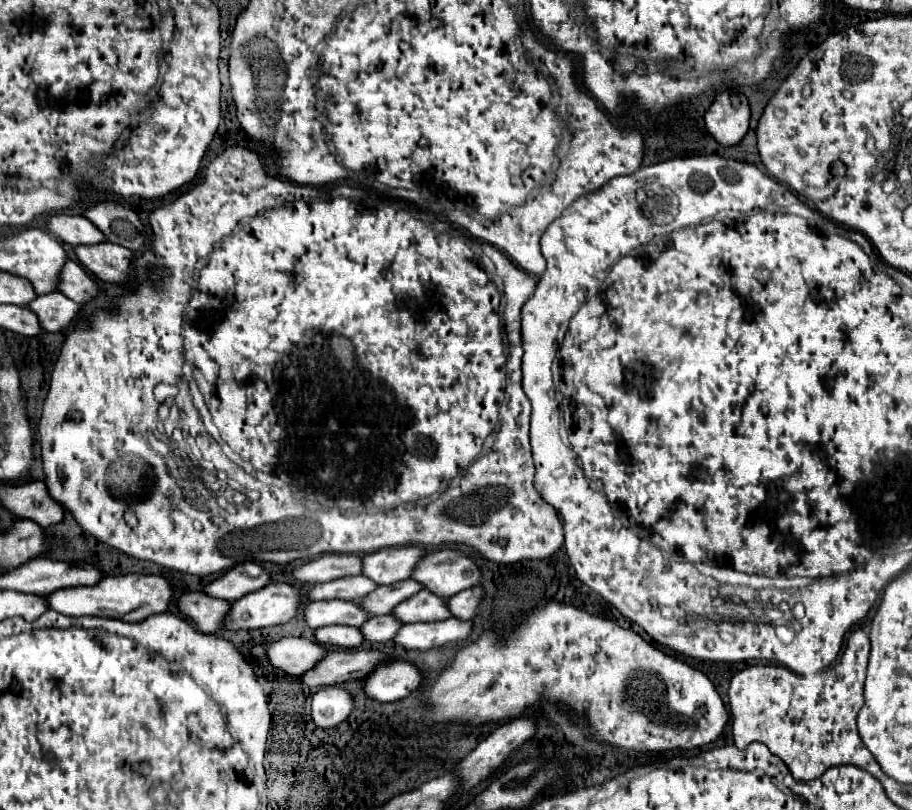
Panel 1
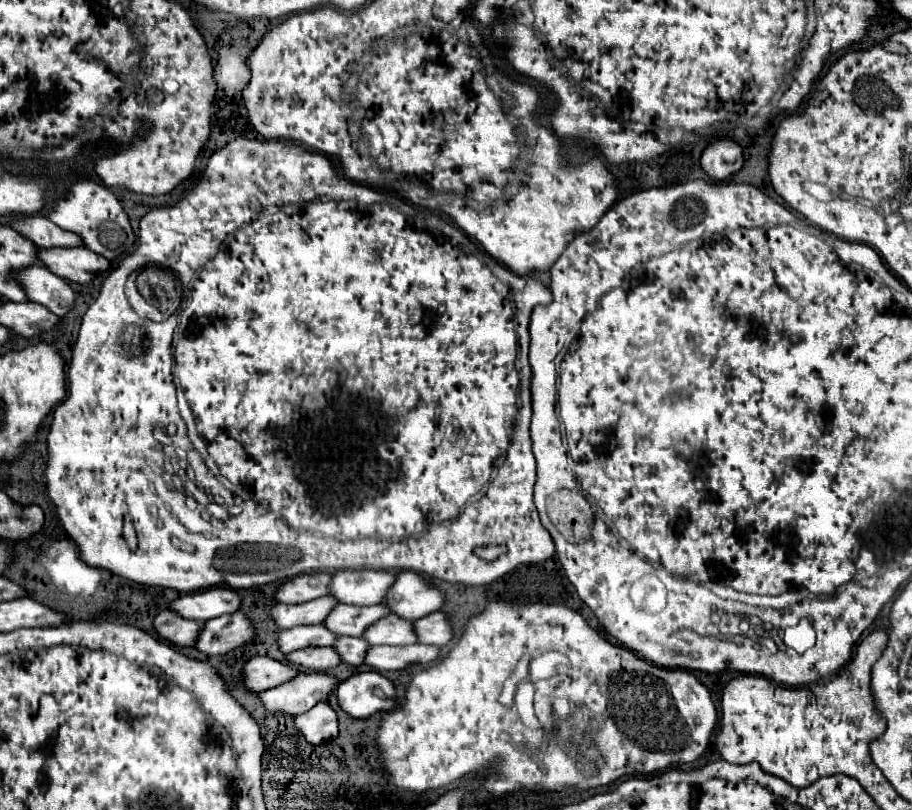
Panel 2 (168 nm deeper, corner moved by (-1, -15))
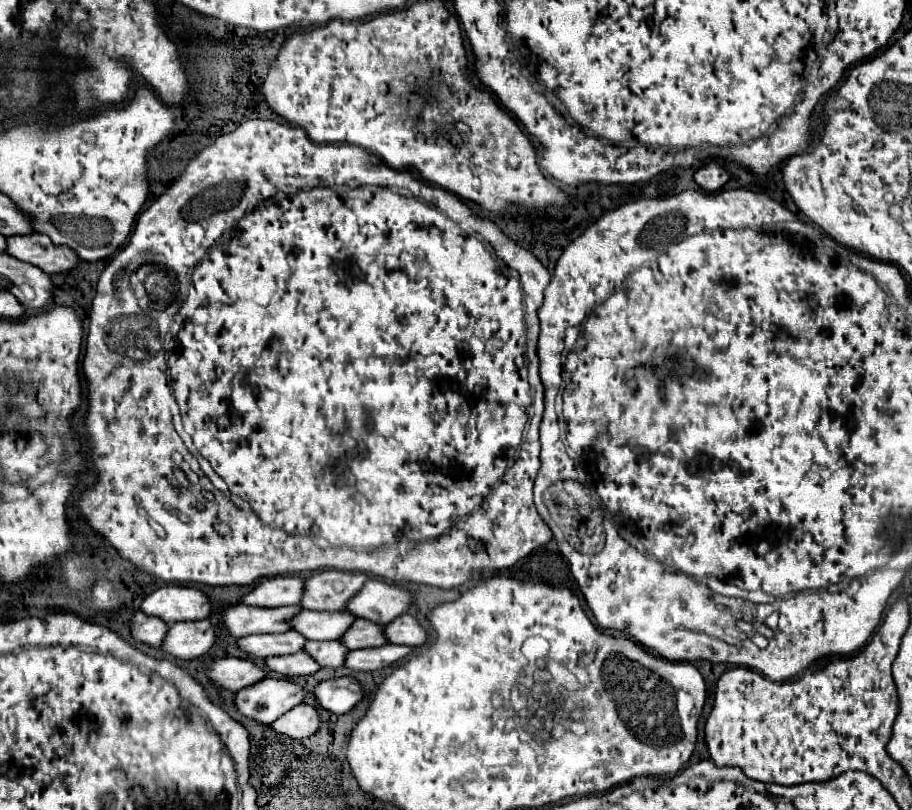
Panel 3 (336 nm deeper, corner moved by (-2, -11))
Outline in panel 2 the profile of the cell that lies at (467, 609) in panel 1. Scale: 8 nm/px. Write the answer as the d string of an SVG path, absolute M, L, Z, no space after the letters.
M436 611L428 617L422 617L414 623L418 633L418 641L426 645L446 645L454 637L454 629L450 623L450 615L444 611Z

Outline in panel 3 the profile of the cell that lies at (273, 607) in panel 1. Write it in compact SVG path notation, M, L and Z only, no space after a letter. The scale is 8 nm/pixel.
M207 619L175 623L167 629L167 635L161 643L161 651L177 659L195 659L207 653L213 641L215 641L215 633Z

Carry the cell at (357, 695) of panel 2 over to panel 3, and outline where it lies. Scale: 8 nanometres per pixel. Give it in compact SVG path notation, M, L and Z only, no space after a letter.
M341 677L341 679L331 679L331 681L321 681L313 689L315 701L319 707L343 715L349 709L355 707L363 699L363 693L359 685L351 677Z

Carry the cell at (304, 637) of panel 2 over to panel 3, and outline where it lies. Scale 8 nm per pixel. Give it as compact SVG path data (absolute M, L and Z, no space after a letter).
M285 631L279 635L247 635L237 639L239 651L249 657L271 657L271 655L291 655L305 645L303 635L295 631Z

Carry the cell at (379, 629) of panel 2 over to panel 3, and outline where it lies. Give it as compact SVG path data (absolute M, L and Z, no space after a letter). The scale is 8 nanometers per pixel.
M357 619L357 623L353 623L345 633L343 637L339 639L349 651L355 651L355 649L365 649L365 647L381 647L387 643L383 631L381 631L381 625L375 625L375 623L369 623L365 619Z

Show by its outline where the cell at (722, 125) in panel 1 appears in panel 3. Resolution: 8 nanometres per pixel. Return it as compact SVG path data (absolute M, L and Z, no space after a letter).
M715 161L703 165L697 173L695 173L695 183L707 191L707 193L715 193L719 191L725 183L729 181L729 173Z

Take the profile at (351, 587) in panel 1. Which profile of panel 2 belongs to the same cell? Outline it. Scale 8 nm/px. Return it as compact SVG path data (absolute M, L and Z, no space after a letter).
M324 595L308 603L298 603L298 605L278 603L272 609L272 617L280 629L292 629L296 625L316 625L316 623L324 623L326 615L330 615L330 611L336 605L338 605L338 599L330 599L330 595Z

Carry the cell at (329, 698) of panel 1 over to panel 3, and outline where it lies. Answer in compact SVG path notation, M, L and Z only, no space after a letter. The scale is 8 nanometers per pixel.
M297 705L291 711L287 711L285 715L281 715L269 727L275 733L281 733L281 735L287 735L287 737L293 737L293 739L305 739L305 737L311 737L317 731L319 715L317 715L315 707Z

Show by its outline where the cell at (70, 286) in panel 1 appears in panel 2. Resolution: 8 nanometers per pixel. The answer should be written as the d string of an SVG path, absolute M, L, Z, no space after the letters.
M36 265L16 273L16 279L26 289L30 301L48 307L58 317L64 317L76 301L76 293L62 277L54 275L48 267Z

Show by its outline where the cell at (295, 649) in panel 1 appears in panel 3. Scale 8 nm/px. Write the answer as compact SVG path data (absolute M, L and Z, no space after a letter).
M225 657L225 659L215 659L209 665L207 677L215 687L221 687L227 691L239 691L239 689L263 679L265 669L259 669L249 659Z

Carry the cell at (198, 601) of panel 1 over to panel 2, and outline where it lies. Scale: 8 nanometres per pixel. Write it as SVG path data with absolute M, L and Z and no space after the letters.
M164 609L156 615L154 627L162 639L168 639L180 647L192 647L198 641L198 629L202 629L202 623L194 619L182 619L182 615L176 611Z

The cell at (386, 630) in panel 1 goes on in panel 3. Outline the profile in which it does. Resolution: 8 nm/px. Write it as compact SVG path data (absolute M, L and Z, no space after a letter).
M307 641L303 645L307 649L307 655L311 655L321 667L341 667L347 655L347 647L343 647L341 641Z

